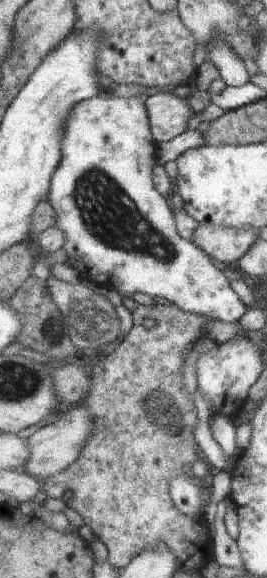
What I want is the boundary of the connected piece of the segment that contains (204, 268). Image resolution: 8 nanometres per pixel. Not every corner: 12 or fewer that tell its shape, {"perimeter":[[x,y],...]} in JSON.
{"perimeter":[[144,97],[66,120],[47,199],[84,284],[227,324],[247,308],[177,232]]}

